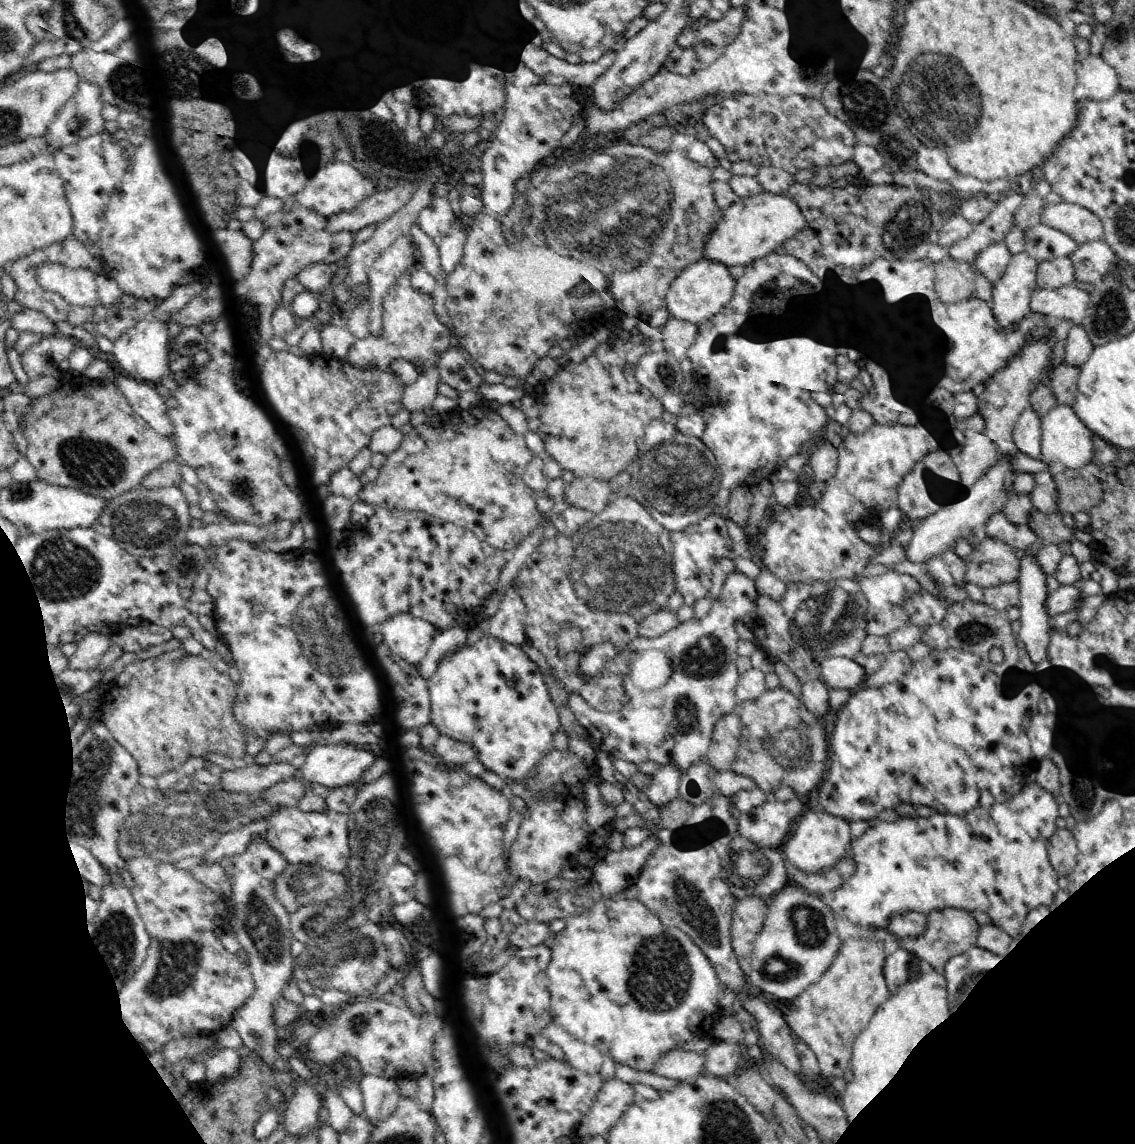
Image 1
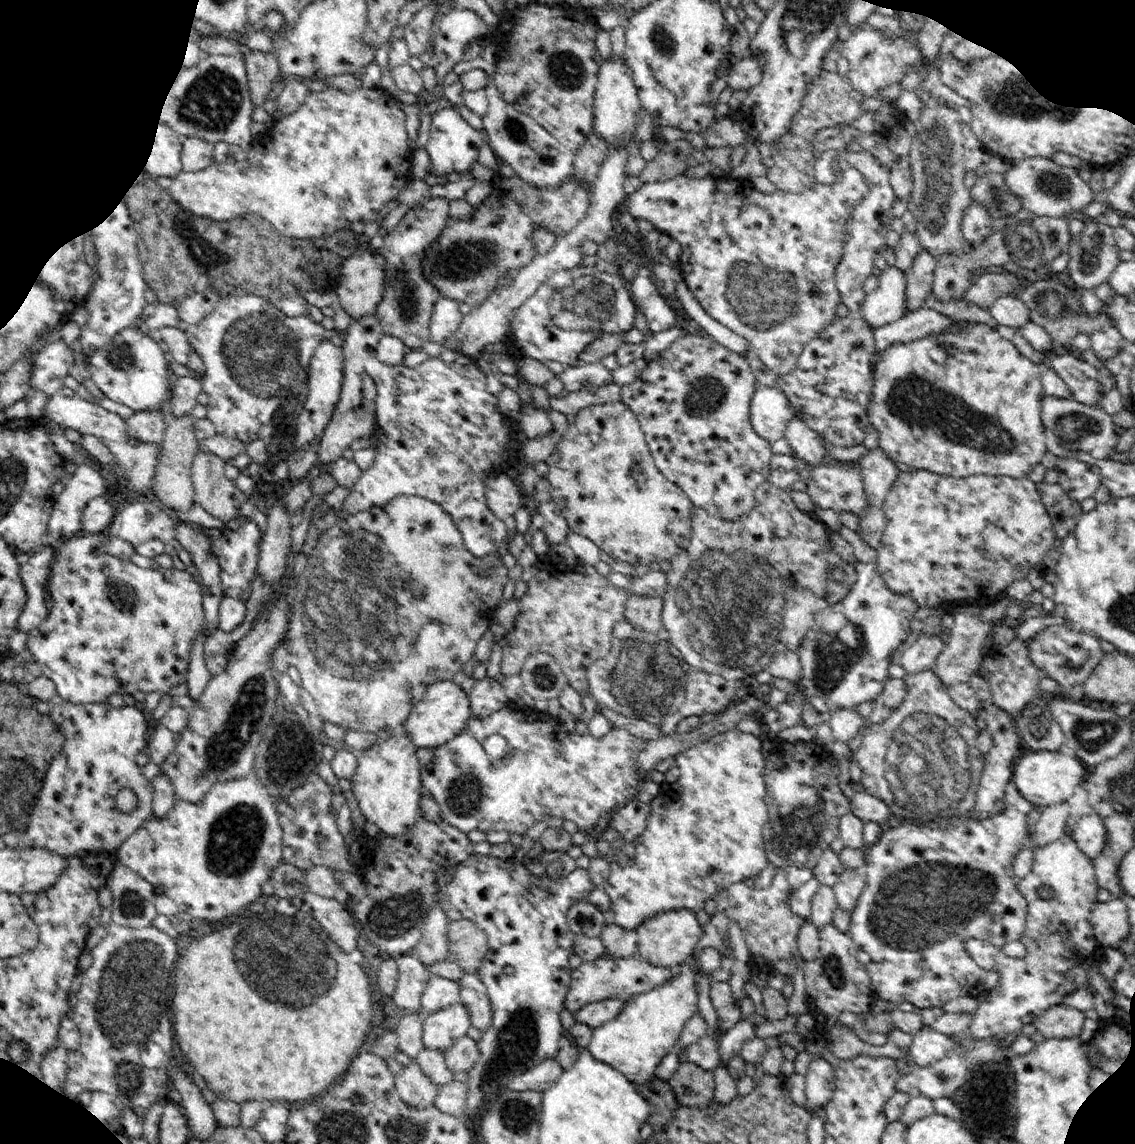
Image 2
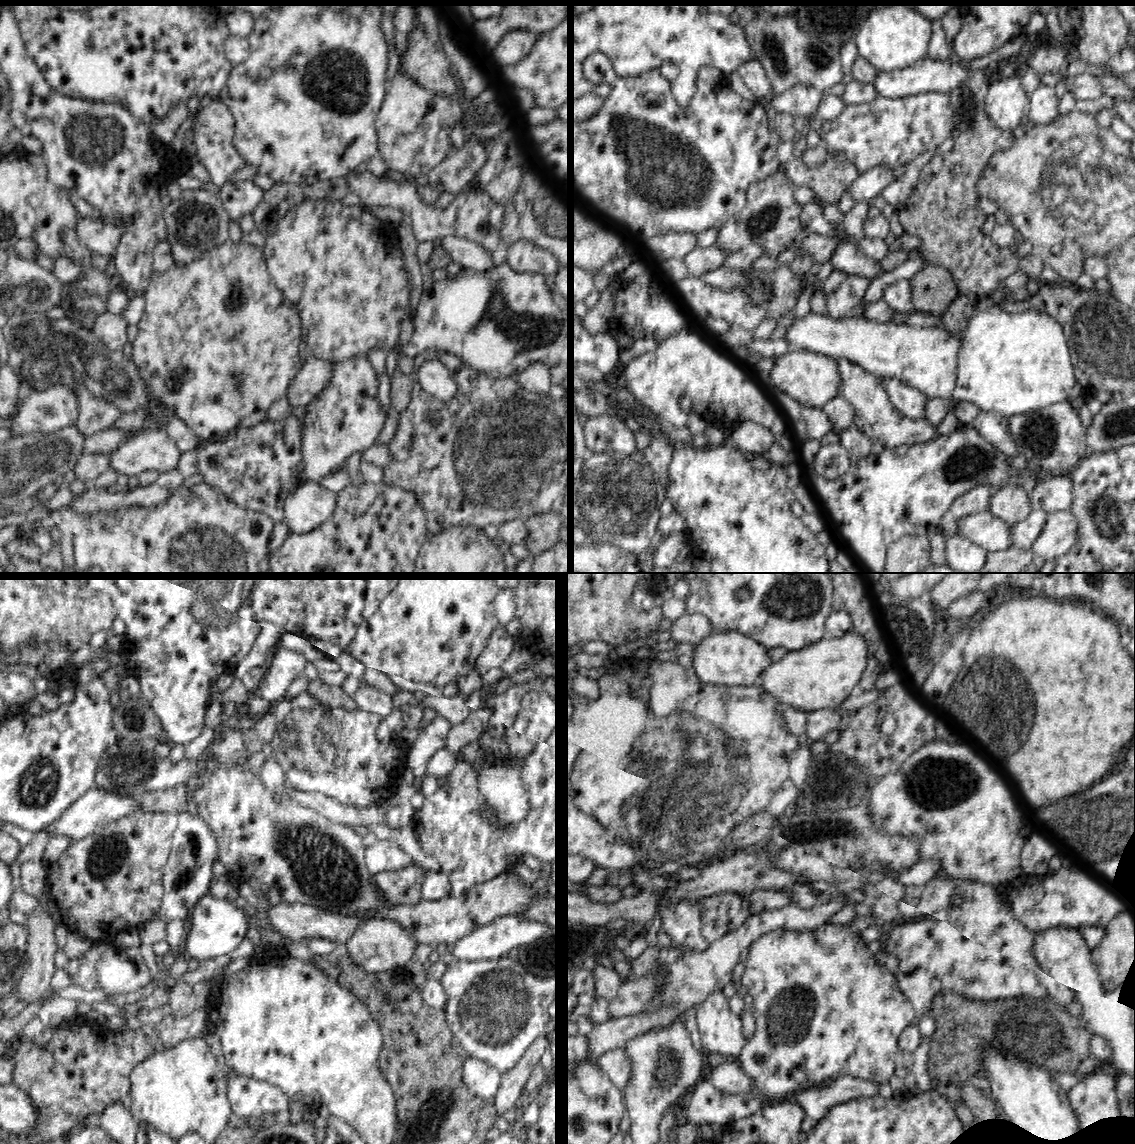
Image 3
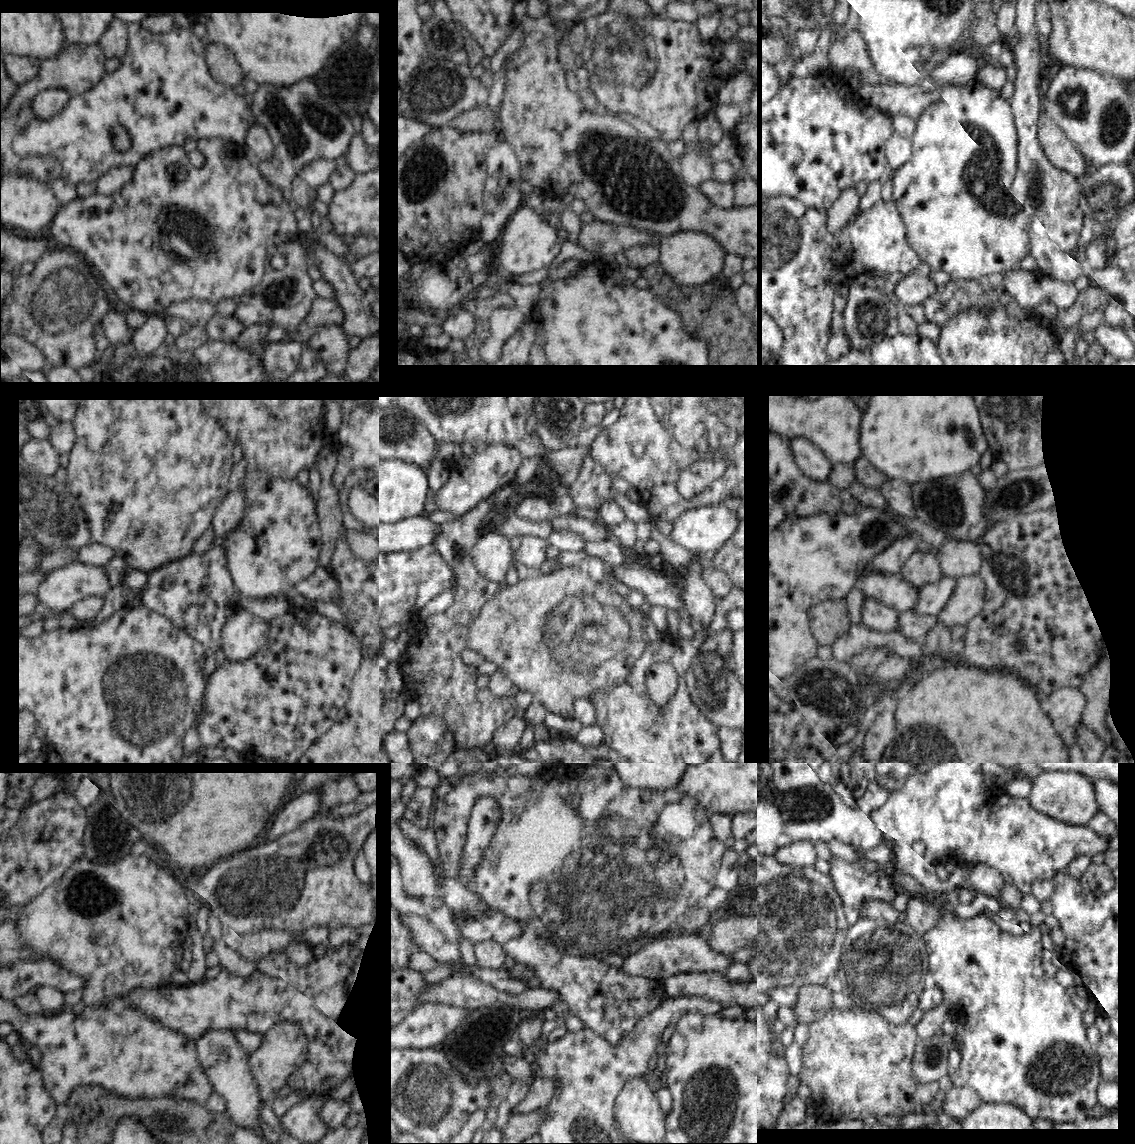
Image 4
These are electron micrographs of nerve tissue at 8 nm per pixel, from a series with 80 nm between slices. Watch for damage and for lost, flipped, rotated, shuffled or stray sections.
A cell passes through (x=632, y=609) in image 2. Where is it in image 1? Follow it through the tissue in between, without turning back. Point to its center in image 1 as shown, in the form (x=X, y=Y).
(x=585, y=491)

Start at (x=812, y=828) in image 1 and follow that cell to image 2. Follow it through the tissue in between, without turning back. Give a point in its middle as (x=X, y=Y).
(x=1043, y=778)

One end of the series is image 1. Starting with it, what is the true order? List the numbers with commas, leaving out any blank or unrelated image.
1, 4, 3, 2

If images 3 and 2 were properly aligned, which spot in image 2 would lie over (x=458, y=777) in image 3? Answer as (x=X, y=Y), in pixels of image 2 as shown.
(x=483, y=417)

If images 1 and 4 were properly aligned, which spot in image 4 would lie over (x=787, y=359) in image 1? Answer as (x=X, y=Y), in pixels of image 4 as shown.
(x=1024, y=1023)

